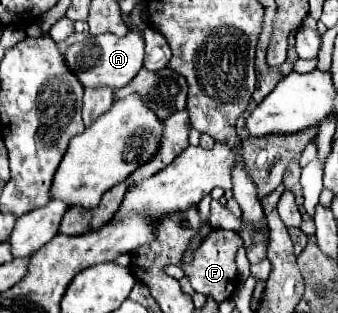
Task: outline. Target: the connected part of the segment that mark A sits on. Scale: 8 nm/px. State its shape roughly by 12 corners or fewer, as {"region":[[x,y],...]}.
{"region":[[140,33],[86,37],[64,53],[82,87],[120,89],[142,67]]}

